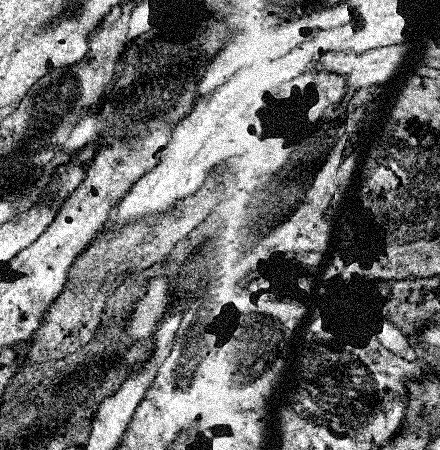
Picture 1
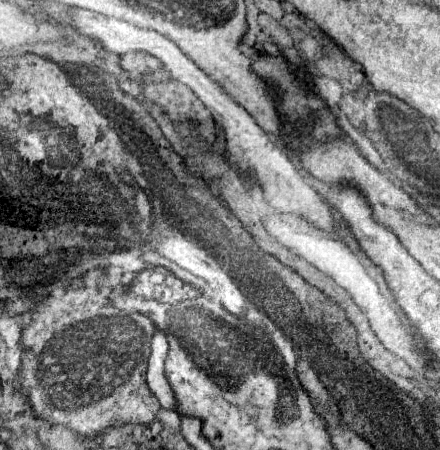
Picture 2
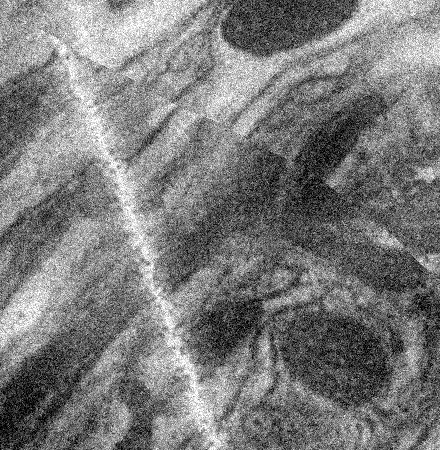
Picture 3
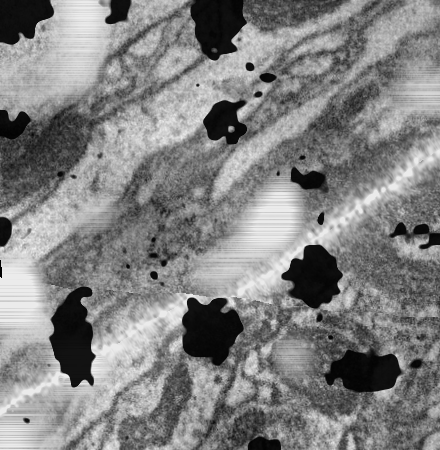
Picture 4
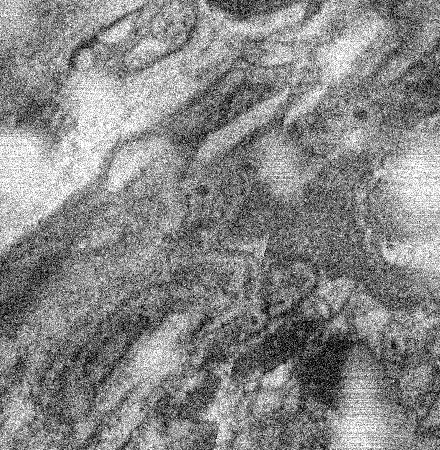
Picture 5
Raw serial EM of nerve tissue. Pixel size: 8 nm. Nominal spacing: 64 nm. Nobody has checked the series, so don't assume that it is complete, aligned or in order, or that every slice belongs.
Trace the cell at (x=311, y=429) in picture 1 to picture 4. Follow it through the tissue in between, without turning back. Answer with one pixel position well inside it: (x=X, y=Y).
(x=310, y=358)

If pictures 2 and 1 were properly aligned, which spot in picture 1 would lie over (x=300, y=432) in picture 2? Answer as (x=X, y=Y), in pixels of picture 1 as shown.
(x=165, y=409)

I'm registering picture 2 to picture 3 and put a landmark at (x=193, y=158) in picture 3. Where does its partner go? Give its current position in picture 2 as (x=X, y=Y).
(x=230, y=162)

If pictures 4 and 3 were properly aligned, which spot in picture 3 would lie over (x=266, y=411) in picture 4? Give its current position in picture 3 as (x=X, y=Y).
(x=281, y=402)

